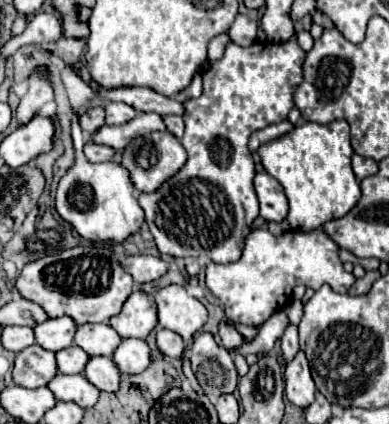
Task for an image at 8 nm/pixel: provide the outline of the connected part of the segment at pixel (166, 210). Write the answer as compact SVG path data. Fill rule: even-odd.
M296 37L288 43L254 43L240 47L228 43L224 57L204 71L204 91L198 99L184 101L184 137L180 143L188 153L186 165L164 181L152 193L140 193L138 203L146 213L146 223L154 235L156 247L170 257L200 257L206 255L214 263L230 263L240 257L244 239L250 233L252 221L258 217L258 199L252 185L254 161L248 149L248 137L268 125L280 123L294 107L294 89L302 79L302 63L306 51L300 49Z

